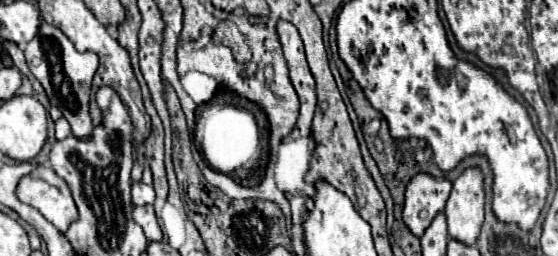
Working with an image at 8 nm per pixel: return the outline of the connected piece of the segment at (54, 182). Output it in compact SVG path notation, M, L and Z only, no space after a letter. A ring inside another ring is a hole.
M38 166L18 184L18 198L36 208L60 232L78 218L68 184L48 166Z

